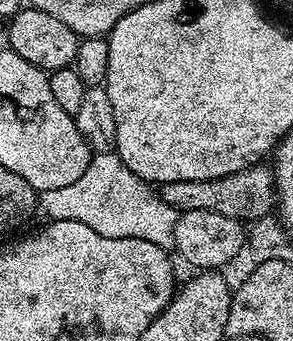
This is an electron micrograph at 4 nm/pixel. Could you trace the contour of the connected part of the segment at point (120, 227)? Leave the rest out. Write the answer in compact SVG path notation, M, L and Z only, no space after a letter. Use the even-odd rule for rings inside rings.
M104 153L93 154L92 159L86 165L86 173L82 173L82 177L74 181L74 185L65 185L62 189L50 189L43 192L43 202L44 199L48 202L47 218L49 220L82 221L82 225L90 225L90 229L94 229L94 233L102 237L134 237L142 241L150 241L150 245L158 245L165 249L175 248L174 225L178 212L170 205L166 205L166 201L162 201L159 194L134 196L132 204L121 209L120 223L112 223L112 163L108 158L109 156Z

